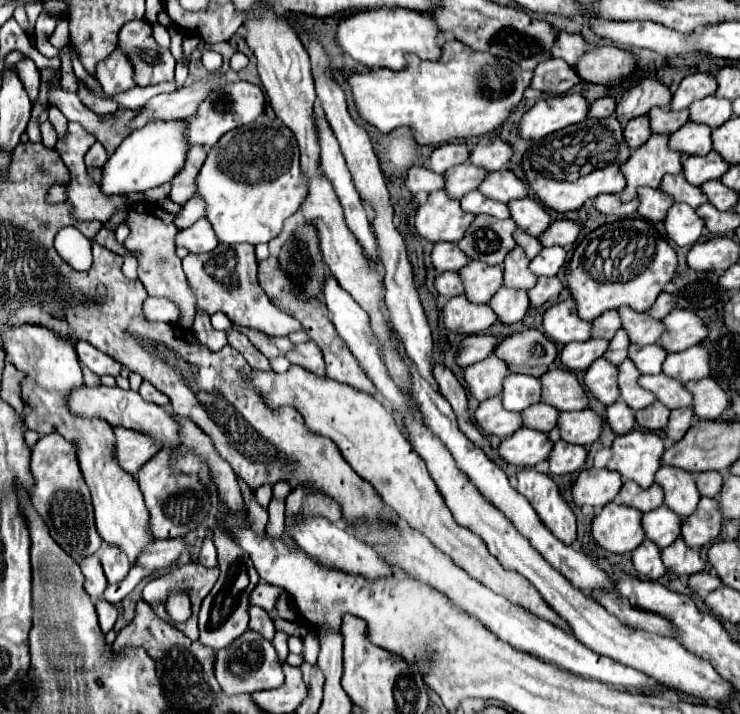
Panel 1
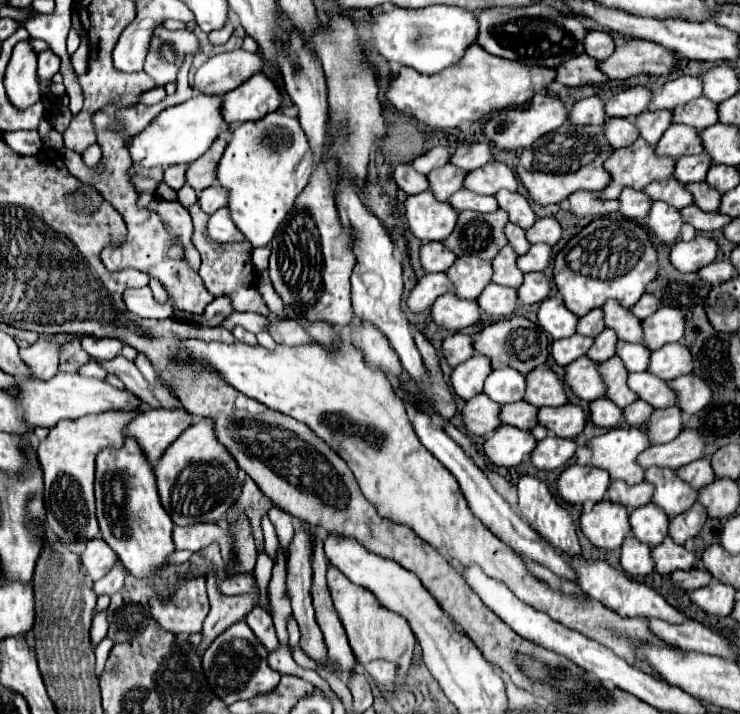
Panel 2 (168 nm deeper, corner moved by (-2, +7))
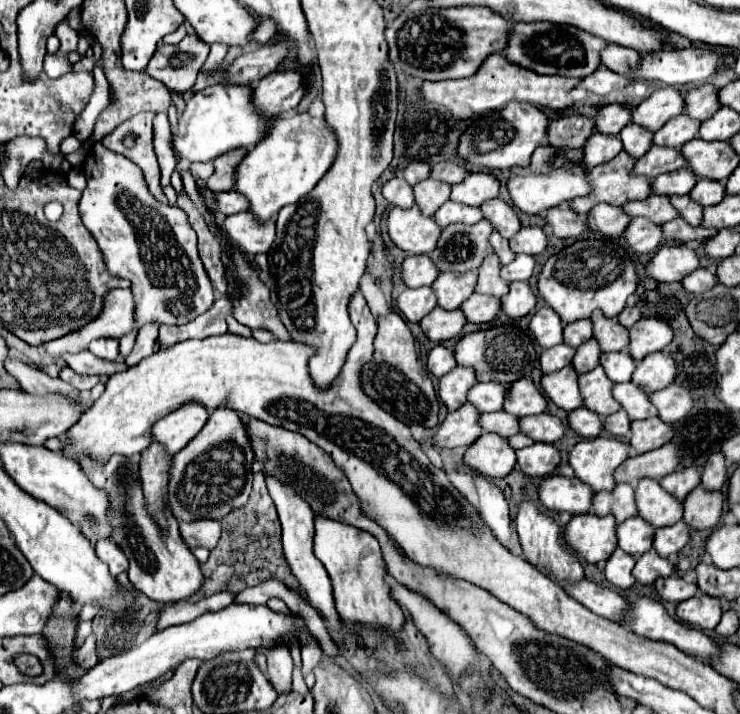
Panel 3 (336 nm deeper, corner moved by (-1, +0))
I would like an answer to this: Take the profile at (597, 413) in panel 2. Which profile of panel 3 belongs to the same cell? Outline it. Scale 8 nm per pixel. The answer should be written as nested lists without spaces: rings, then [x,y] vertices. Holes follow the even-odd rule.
[[[579,407],[569,413],[569,425],[577,431],[577,435],[585,439],[593,439],[603,433],[603,419],[597,417],[597,413],[589,413],[589,409],[585,407]]]

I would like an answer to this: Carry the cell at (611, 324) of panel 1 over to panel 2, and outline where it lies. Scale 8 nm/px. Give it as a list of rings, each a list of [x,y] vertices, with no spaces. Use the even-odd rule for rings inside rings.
[[[594,308],[590,310],[586,316],[578,318],[578,326],[576,326],[576,332],[582,334],[582,336],[598,336],[604,328],[604,322],[602,322],[602,310],[600,308]]]

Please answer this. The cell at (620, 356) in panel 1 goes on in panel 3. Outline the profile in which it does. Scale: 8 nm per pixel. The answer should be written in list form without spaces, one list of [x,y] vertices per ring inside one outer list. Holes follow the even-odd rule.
[[[589,339],[585,345],[581,345],[573,357],[573,367],[577,369],[577,373],[587,373],[593,371],[601,359],[601,347],[597,345],[595,339]]]

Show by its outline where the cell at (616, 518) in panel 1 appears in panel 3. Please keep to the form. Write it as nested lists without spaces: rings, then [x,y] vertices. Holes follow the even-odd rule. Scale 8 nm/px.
[[[595,513],[575,515],[565,527],[569,547],[589,563],[603,563],[617,549],[615,517],[597,517]]]

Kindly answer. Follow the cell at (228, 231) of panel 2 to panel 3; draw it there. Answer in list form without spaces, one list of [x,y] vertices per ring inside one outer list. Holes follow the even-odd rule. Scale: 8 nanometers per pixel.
[[[247,211],[225,217],[223,229],[247,255],[267,253],[275,239],[275,223],[267,221],[261,225]]]

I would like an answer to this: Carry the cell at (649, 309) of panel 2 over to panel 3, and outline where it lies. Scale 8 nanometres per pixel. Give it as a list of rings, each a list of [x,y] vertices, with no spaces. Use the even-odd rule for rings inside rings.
[[[625,307],[623,313],[621,313],[617,319],[619,319],[619,323],[621,323],[623,327],[631,327],[633,323],[637,323],[637,321],[641,319],[641,311],[639,311],[637,307]]]

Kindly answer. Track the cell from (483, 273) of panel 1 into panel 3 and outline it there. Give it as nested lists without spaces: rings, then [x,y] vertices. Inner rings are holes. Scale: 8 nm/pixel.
[[[441,273],[435,283],[433,291],[437,295],[437,305],[443,309],[459,309],[465,299],[469,299],[477,285],[477,273]]]

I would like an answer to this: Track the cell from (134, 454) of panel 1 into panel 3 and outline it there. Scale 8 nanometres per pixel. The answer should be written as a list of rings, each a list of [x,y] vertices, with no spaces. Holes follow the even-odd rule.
[[[183,405],[153,425],[153,441],[161,443],[167,453],[181,451],[207,423],[209,411],[201,405]]]

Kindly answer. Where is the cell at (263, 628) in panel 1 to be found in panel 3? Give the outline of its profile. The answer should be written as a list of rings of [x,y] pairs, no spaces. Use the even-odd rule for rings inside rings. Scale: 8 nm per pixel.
[[[267,649],[263,651],[269,665],[269,681],[273,687],[283,693],[291,689],[291,671],[293,671],[293,659],[289,655],[289,649]]]

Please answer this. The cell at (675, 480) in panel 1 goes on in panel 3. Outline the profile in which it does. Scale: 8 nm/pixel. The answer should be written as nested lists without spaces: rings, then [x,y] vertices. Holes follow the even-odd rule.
[[[641,479],[635,489],[635,499],[639,517],[649,521],[655,529],[675,525],[683,517],[681,501],[671,493],[665,493],[655,479]]]

